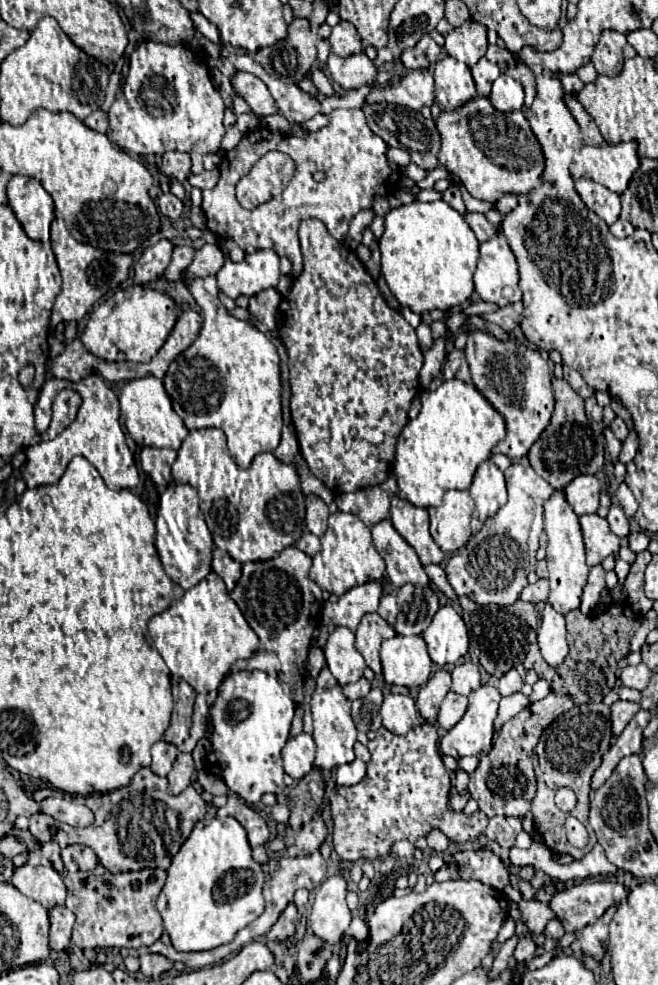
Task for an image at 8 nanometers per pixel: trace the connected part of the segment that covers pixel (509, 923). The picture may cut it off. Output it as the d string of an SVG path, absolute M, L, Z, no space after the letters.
M507 918L499 931L498 937L492 944L492 952L494 954L498 953L502 944L515 934L515 930L515 922L511 918Z

